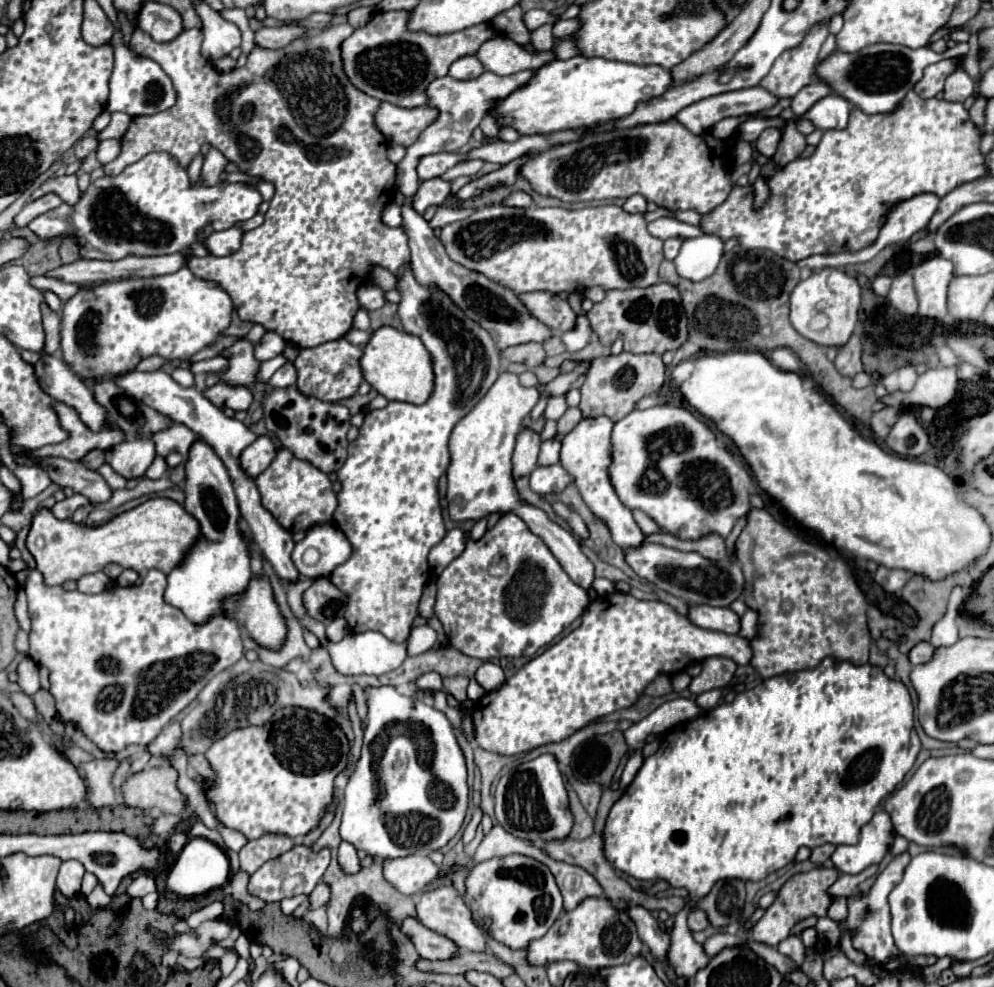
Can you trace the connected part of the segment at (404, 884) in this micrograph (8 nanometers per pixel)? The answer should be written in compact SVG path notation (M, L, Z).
M410 855L402 859L386 859L382 873L384 879L400 893L418 895L440 875L440 867L424 855Z

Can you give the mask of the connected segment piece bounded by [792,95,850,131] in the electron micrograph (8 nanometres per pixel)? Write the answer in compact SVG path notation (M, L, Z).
M828 95L820 99L804 117L792 117L792 121L808 119L816 129L828 131L828 129L844 129L848 125L850 115L850 103L840 95Z

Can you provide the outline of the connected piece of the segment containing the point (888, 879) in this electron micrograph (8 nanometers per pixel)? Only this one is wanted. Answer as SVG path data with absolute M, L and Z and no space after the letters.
M904 851L896 857L892 857L892 861L888 863L888 867L878 875L876 883L872 885L868 895L852 895L848 899L848 919L842 925L844 929L848 929L852 933L852 943L856 949L864 951L874 963L884 963L888 959L892 959L898 951L896 945L892 941L892 933L890 933L890 909L888 909L888 893L902 881L902 873L906 869L906 865L910 863L910 853Z

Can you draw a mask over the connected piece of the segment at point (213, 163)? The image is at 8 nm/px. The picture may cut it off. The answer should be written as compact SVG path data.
M212 149L206 153L206 159L204 159L204 167L202 167L202 177L208 185L214 185L222 173L224 173L224 167L228 165L228 159L218 151L218 149Z

